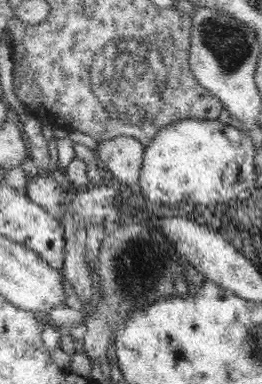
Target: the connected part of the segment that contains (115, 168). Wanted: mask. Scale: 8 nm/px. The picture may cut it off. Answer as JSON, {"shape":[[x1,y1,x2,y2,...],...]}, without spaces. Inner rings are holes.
{"shape":[[116,136,111,140,98,143,97,152,107,171,111,172,115,177,115,183,119,185,119,182,123,182,125,186,129,186,129,184,135,184,137,180,140,180,139,172,141,172,145,149,146,147,143,146,143,143,136,138]]}

